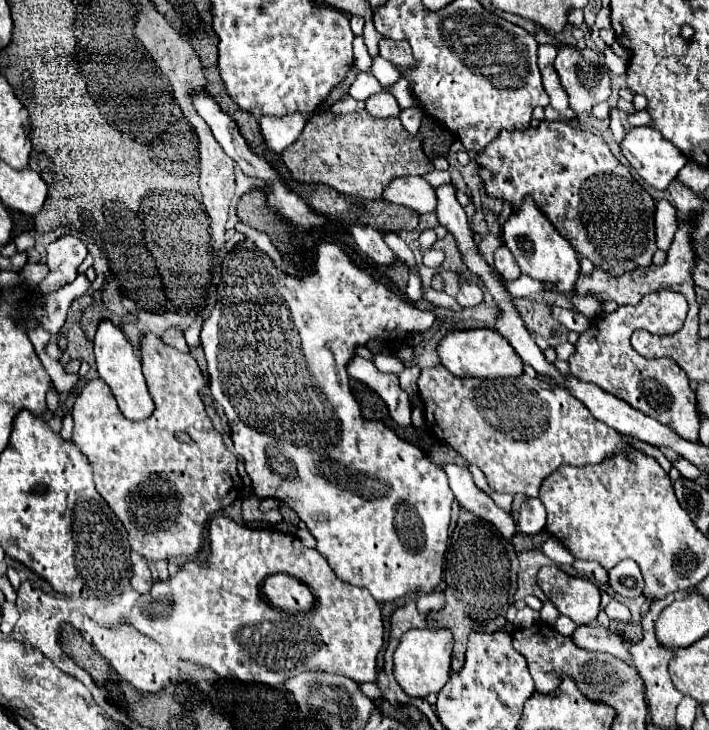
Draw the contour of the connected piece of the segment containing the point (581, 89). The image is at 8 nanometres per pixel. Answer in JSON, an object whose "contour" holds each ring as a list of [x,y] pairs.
{"contour":[[[564,44],[562,48],[558,48],[558,56],[554,60],[554,68],[560,76],[560,82],[562,82],[562,88],[566,90],[568,98],[570,98],[570,108],[574,110],[576,116],[580,114],[590,114],[592,106],[596,106],[598,102],[602,100],[608,100],[610,98],[610,76],[600,54],[594,52],[594,50],[582,50],[582,52],[576,52],[574,46],[570,44]]]}

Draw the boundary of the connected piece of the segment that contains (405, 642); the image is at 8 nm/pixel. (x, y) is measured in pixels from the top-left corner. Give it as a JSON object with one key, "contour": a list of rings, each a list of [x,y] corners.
{"contour":[[[414,628],[414,630],[408,630],[400,638],[400,646],[394,652],[394,676],[396,676],[398,684],[402,686],[402,690],[408,696],[426,698],[432,692],[438,694],[442,690],[442,686],[450,678],[450,654],[452,654],[452,632],[450,630],[446,630],[446,628],[440,628],[440,630],[430,630],[430,628]]]}

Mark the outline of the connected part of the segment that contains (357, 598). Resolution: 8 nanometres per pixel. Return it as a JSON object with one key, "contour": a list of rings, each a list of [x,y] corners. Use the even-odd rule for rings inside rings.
{"contour":[[[218,516],[210,520],[208,540],[210,554],[206,560],[184,564],[176,576],[170,576],[166,582],[154,582],[152,590],[146,594],[138,594],[136,590],[124,592],[118,598],[118,604],[104,606],[94,614],[94,620],[100,626],[112,626],[124,618],[160,644],[180,648],[184,660],[212,668],[220,678],[232,676],[244,682],[276,686],[300,672],[322,670],[344,674],[356,682],[376,682],[376,656],[384,644],[384,626],[380,618],[380,606],[366,590],[342,582],[330,570],[318,550],[304,548],[294,534],[276,530],[252,530],[236,524],[226,516]],[[276,572],[288,574],[306,584],[316,596],[316,608],[306,614],[288,614],[268,606],[262,600],[260,584],[266,580],[266,576]]]}

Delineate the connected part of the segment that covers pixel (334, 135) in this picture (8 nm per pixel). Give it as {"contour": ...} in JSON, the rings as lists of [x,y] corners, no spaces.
{"contour":[[[366,110],[358,114],[330,114],[330,112],[320,112],[316,114],[302,130],[302,134],[296,138],[292,146],[288,146],[282,152],[282,160],[292,172],[292,176],[300,184],[326,184],[332,186],[334,190],[358,198],[368,198],[376,200],[380,198],[382,190],[386,184],[390,184],[394,178],[400,176],[420,176],[432,170],[432,164],[424,150],[420,148],[418,138],[412,138],[404,128],[400,118],[374,118]]]}

